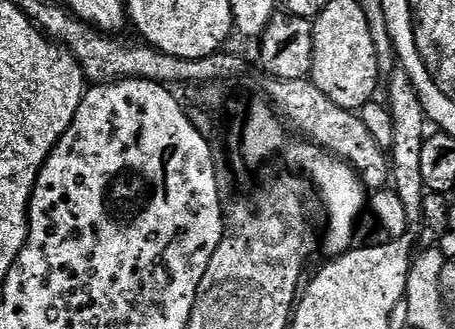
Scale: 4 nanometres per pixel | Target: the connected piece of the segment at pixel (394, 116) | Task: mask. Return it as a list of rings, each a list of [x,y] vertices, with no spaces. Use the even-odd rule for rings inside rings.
[[[397,68],[388,75],[389,100],[387,107],[391,120],[394,122],[394,142],[391,149],[391,182],[395,187],[399,200],[403,200],[403,208],[407,208],[407,220],[410,224],[417,224],[421,213],[425,210],[427,191],[423,184],[422,157],[423,144],[427,137],[427,119],[425,109],[419,100],[419,92],[407,76],[407,72]]]

